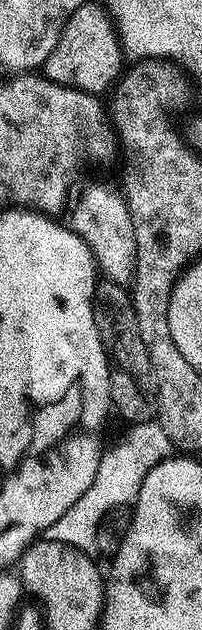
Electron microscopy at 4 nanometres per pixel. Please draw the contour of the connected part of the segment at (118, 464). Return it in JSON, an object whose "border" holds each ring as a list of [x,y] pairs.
{"border":[[[158,421],[137,422],[126,427],[127,431],[123,434],[120,442],[115,442],[104,449],[102,456],[99,458],[99,467],[97,476],[93,484],[89,484],[89,492],[61,516],[47,530],[45,535],[48,542],[60,542],[69,544],[78,550],[88,552],[95,550],[95,537],[97,536],[97,524],[115,506],[127,506],[134,503],[135,497],[141,492],[141,484],[145,484],[145,476],[157,464],[161,464],[165,459],[172,457],[173,447],[169,436],[160,428]]]}

